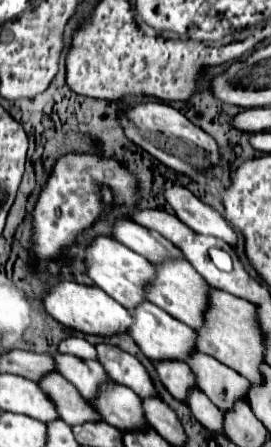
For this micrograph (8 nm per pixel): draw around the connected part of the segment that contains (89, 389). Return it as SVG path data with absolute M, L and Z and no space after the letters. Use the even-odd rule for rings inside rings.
M54 353L52 357L56 359L58 373L74 383L86 399L90 399L90 395L98 395L98 387L102 387L102 383L114 383L100 361L84 361L62 353Z

